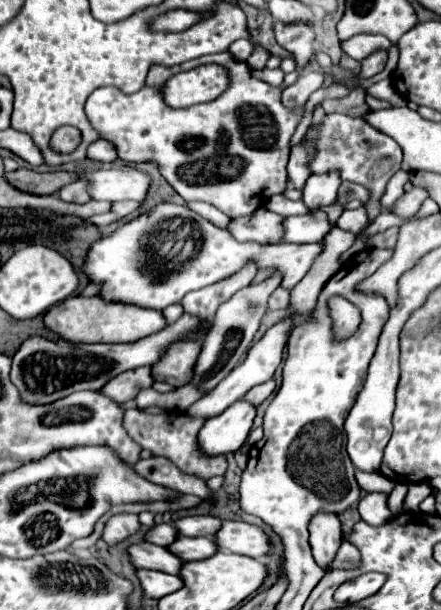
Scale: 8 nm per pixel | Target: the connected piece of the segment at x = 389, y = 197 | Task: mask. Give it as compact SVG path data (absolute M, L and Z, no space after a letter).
M404 170L396 172L396 174L390 178L390 182L388 182L388 186L386 186L386 192L384 192L384 196L380 198L380 206L382 206L384 210L392 210L392 208L394 208L396 200L404 194L404 184L406 184L406 182L408 182L408 174L406 174Z

